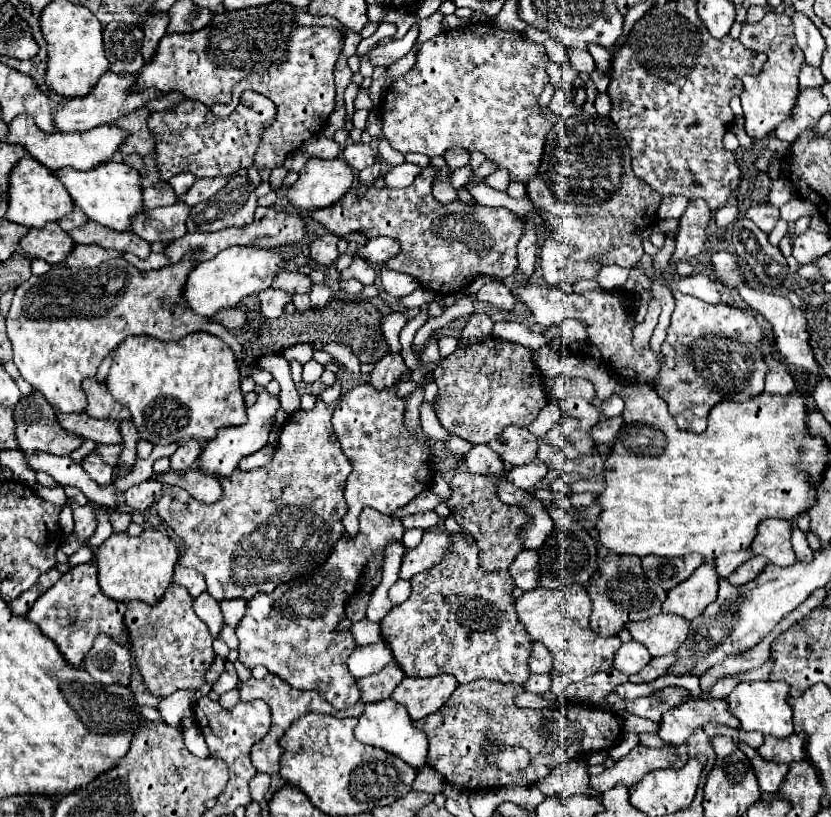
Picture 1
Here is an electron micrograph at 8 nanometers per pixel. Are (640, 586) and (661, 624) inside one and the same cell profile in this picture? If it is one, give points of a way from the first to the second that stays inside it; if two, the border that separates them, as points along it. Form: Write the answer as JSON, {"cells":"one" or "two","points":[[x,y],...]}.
{"cells":"two","points":[[625,628],[625,626],[629,624],[629,622],[650,619],[650,617],[655,617],[656,615],[659,615],[661,612]]}

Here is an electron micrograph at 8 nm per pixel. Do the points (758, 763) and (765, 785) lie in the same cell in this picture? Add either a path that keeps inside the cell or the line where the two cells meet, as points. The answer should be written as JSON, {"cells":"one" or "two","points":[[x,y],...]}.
{"cells":"one","points":[[764,774]]}

